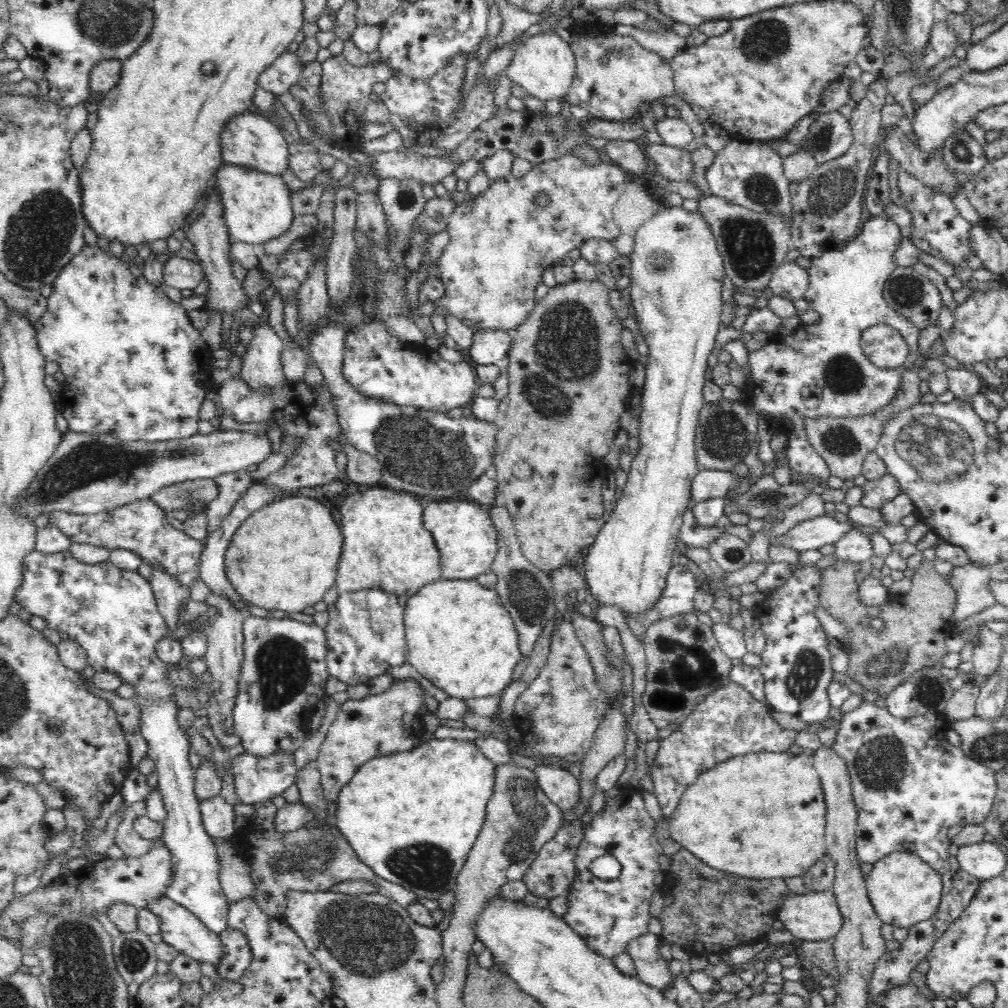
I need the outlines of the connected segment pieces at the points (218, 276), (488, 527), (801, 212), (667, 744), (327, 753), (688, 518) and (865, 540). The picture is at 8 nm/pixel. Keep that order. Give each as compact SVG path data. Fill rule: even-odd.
M214 190L206 200L205 212L190 225L187 238L195 246L195 254L201 264L203 277L206 278L208 283L207 292L204 294L204 306L187 311L193 326L198 331L202 331L210 326L212 322L210 315L220 313L223 318L225 314L228 314L233 320L238 311L248 308L248 305L252 303L250 301L251 296L244 292L244 279L238 279L232 269L233 259L229 252L233 239L226 230L226 223L224 222L224 217L222 217L222 203L218 201L218 195L214 193Z
M434 500L424 508L424 526L432 533L434 542L441 556L441 578L450 580L475 579L479 574L491 570L492 563L498 552L498 533L488 514L480 505L470 502L443 502Z
M876 81L869 86L865 97L851 112L849 124L853 141L848 152L834 160L822 162L806 180L789 181L792 195L792 236L791 246L806 258L821 257L826 251L840 248L853 239L861 229L860 213L865 202L869 181L868 172L872 166L872 156L876 144L880 144L883 125L882 108L886 104L886 82Z
M733 681L730 683L726 683L726 686L723 686L720 690L714 691L712 694L705 696L697 705L690 714L683 720L682 724L677 727L675 731L672 731L668 737L662 739L659 742L659 749L657 751L655 764L656 768L652 771L652 778L654 782L655 793L654 795L657 797L662 812L664 813L664 817L670 817L676 808L678 808L678 803L680 802L681 796L684 794L684 791L688 786L696 782L696 778L698 778L699 774L706 772L706 770L710 770L712 767L715 767L717 764L721 762L726 762L731 758L745 755L748 753L759 753L759 752L786 752L789 750L790 746L794 746L796 742L796 737L799 735L799 732L793 728L784 728L778 724L776 720L772 717L773 709L766 702L761 702L761 700L757 700L757 698L753 698L753 695L748 692L743 686L734 683Z
M413 678L394 679L389 688L378 694L368 694L359 700L348 699L339 704L339 711L329 726L329 731L321 744L321 750L316 760L316 767L320 771L321 785L326 802L336 802L342 787L356 774L359 766L370 759L389 755L395 752L409 751L422 744L422 736L425 736L424 715L420 714L420 708L424 705L426 691L421 683Z
M686 509L683 514L683 523L679 532L679 544L681 546L700 546L707 548L717 538L720 538L726 532L726 527L719 527L716 524L712 526L702 526L697 523L693 510Z
M850 528L846 534L842 534L842 538L835 542L835 547L835 555L839 560L858 563L870 561L874 556L871 535L856 528Z

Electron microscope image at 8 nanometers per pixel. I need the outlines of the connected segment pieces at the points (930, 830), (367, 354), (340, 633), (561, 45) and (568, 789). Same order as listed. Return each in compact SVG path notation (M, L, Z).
M868 701L860 703L860 706L856 709L842 714L838 736L833 744L833 749L846 761L847 771L851 778L854 804L858 810L857 828L855 831L855 854L860 865L868 863L873 865L894 852L900 852L914 854L923 862L931 864L940 875L945 874L951 870L950 863L948 863L948 858L950 857L948 849L952 843L949 842L947 836L950 827L983 824L986 821L986 816L990 814L993 808L997 791L995 771L988 768L985 763L966 756L964 751L958 748L958 745L951 745L946 739L946 731L949 728L944 714L929 712L914 718L896 718L888 712L886 707L880 708L874 705L874 702L870 703Z
M380 321L357 325L348 331L343 370L347 382L362 395L397 406L442 413L471 402L479 385L472 366L465 361L451 364L439 356L432 344L410 344L391 338Z
M366 589L339 594L336 604L328 606L329 624L327 634L327 667L330 676L338 678L346 685L365 684L374 678L385 674L388 668L400 666L407 660L407 640L405 633L405 608L398 604L394 593L380 589Z
M556 33L534 35L518 47L506 75L512 83L522 85L530 95L546 102L550 99L562 99L572 86L577 64L570 43L565 42Z
M537 765L538 786L562 813L574 809L580 802L580 785L578 778L564 767L556 765Z

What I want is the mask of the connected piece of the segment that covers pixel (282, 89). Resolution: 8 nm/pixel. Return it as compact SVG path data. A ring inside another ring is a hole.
M286 51L258 76L256 85L272 92L276 97L289 92L292 84L298 82L302 74L302 63L296 53Z

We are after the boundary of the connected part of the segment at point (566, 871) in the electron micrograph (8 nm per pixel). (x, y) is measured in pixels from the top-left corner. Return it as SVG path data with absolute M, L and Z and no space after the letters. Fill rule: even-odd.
M576 820L570 826L563 826L558 830L553 840L546 844L538 857L524 874L523 882L526 884L528 891L537 898L546 898L550 901L556 896L566 895L576 876L574 860L577 856L578 846L581 844L585 830L582 829L581 820Z

